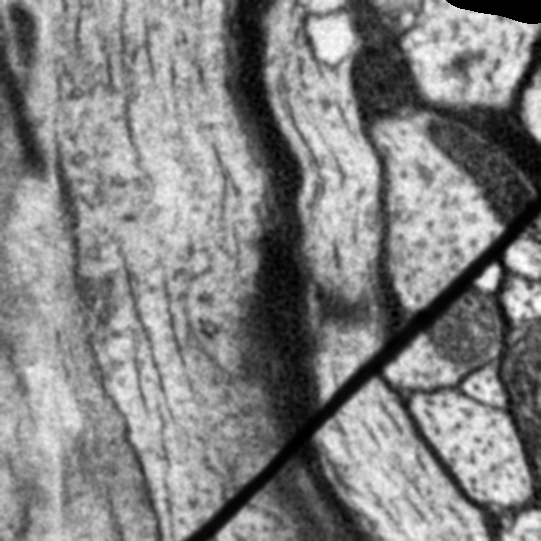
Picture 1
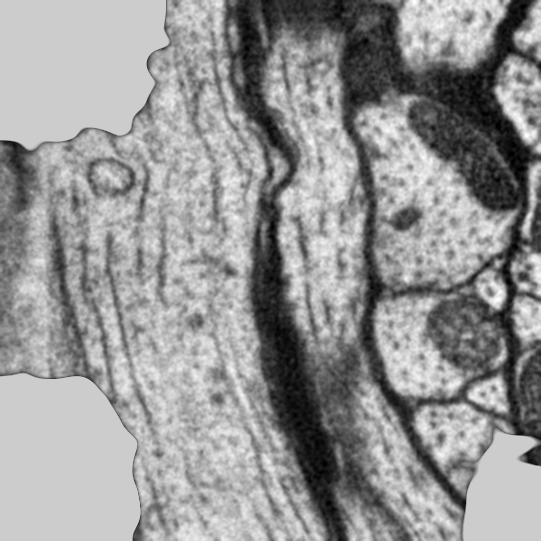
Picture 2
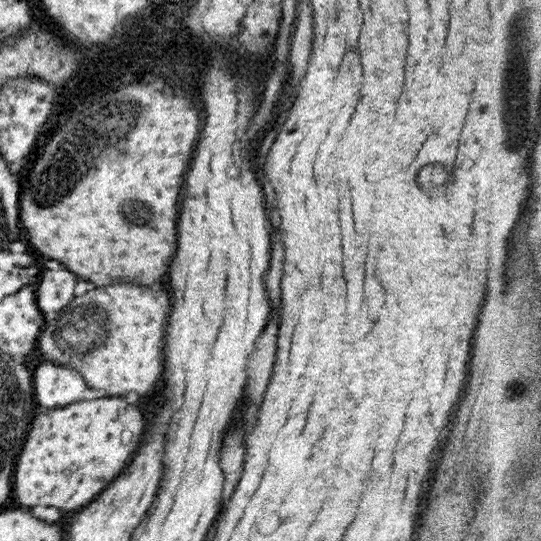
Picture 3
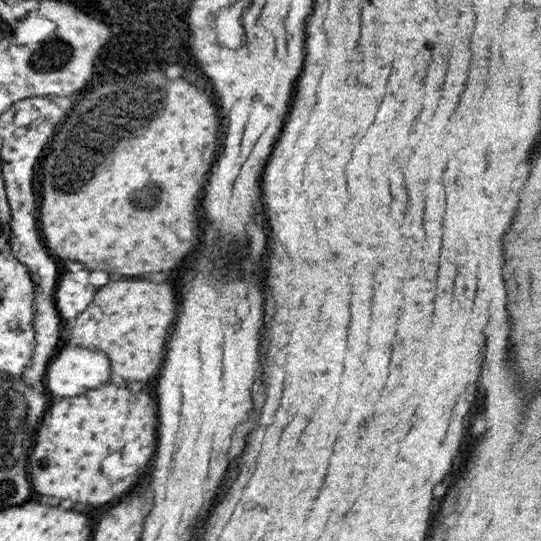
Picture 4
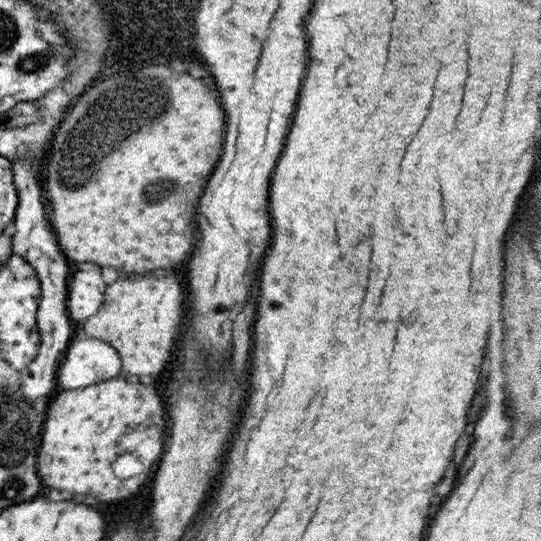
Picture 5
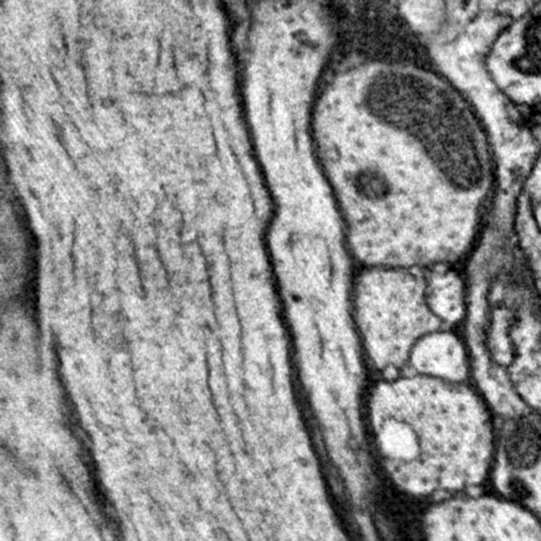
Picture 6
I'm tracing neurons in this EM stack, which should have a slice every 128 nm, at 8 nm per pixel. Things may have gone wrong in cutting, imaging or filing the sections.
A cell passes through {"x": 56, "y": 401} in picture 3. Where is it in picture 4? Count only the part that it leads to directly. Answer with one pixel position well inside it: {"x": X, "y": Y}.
{"x": 77, "y": 369}

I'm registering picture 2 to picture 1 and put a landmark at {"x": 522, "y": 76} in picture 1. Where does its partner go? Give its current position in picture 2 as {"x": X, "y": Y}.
{"x": 507, "y": 60}

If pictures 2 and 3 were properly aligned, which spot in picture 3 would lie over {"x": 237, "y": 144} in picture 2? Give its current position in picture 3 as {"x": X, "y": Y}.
{"x": 303, "y": 144}

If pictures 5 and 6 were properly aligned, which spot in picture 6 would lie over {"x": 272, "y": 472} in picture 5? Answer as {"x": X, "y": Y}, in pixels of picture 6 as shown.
{"x": 268, "y": 472}

